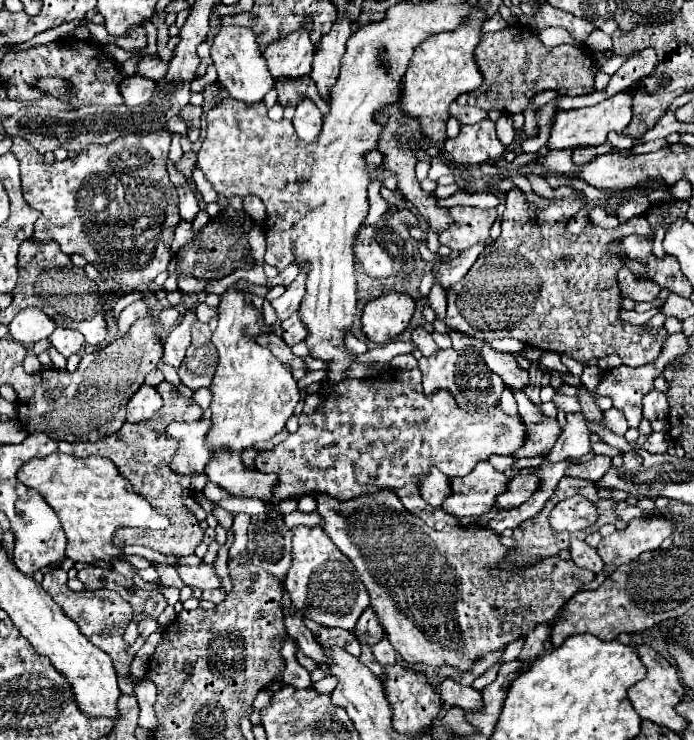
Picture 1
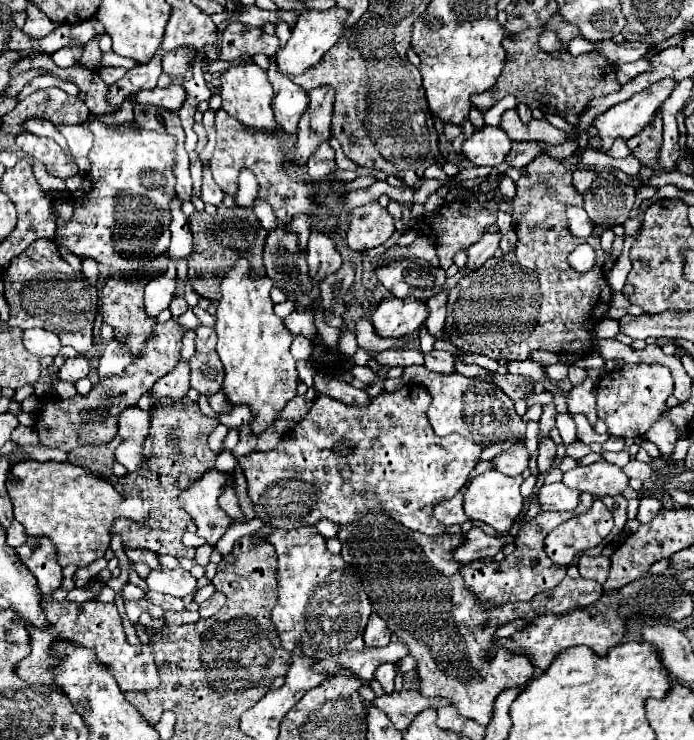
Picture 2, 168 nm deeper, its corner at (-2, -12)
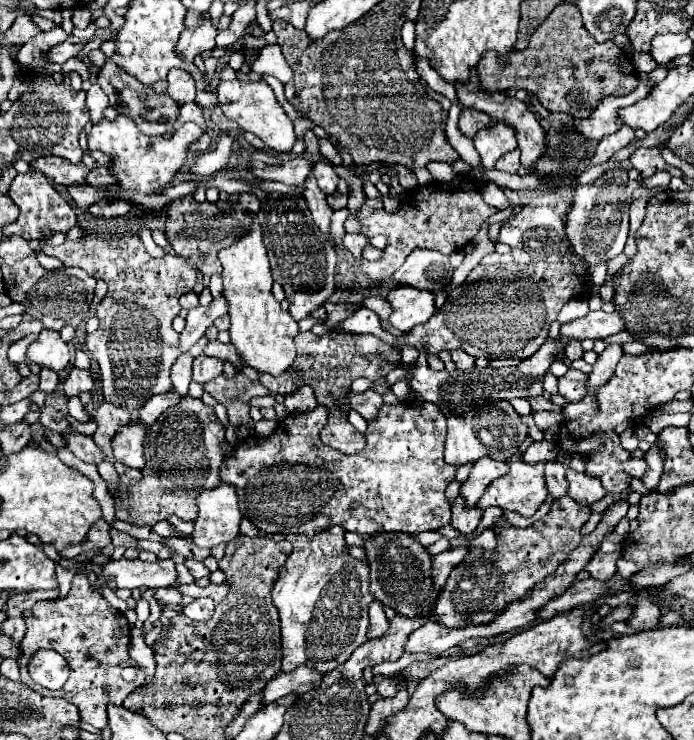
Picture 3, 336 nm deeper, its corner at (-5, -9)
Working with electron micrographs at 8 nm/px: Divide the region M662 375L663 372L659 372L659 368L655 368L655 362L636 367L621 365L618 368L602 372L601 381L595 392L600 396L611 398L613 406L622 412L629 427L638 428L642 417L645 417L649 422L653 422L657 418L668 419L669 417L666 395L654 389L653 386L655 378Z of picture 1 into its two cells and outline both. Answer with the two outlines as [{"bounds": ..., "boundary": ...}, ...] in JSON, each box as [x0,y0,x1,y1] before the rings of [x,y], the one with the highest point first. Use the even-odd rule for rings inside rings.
[{"bounds":[596,362,662,428],"boundary":[[[655,362],[643,366],[618,368],[602,372],[596,391],[600,396],[613,400],[613,406],[619,409],[627,419],[629,427],[638,428],[642,420],[642,396],[654,389],[654,380],[662,376]]]},{"bounds":[642,389,669,422],"boundary":[[[653,389],[646,396],[642,396],[642,417],[649,422],[653,422],[657,418],[668,419],[669,405],[663,392]]]}]

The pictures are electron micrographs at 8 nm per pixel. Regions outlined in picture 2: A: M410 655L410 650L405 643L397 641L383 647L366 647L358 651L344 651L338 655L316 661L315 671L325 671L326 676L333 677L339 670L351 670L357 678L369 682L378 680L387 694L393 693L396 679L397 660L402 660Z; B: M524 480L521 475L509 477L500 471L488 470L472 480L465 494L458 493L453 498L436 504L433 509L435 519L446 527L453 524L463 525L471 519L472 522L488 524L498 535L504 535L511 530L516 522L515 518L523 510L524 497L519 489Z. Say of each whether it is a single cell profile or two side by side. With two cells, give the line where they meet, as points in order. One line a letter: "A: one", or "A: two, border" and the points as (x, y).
A: two, border (394, 664), (391, 662), (381, 663), (373, 672), (374, 678)
B: two, border (464, 494), (463, 510), (469, 519)

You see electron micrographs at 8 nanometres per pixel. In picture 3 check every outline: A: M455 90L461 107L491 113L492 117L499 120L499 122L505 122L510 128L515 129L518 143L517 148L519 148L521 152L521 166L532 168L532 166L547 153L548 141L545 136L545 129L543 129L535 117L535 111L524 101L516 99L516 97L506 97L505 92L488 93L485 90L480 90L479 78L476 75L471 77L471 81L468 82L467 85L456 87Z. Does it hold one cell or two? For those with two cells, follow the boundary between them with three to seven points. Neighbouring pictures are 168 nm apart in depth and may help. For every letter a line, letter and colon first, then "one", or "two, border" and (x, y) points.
A: one

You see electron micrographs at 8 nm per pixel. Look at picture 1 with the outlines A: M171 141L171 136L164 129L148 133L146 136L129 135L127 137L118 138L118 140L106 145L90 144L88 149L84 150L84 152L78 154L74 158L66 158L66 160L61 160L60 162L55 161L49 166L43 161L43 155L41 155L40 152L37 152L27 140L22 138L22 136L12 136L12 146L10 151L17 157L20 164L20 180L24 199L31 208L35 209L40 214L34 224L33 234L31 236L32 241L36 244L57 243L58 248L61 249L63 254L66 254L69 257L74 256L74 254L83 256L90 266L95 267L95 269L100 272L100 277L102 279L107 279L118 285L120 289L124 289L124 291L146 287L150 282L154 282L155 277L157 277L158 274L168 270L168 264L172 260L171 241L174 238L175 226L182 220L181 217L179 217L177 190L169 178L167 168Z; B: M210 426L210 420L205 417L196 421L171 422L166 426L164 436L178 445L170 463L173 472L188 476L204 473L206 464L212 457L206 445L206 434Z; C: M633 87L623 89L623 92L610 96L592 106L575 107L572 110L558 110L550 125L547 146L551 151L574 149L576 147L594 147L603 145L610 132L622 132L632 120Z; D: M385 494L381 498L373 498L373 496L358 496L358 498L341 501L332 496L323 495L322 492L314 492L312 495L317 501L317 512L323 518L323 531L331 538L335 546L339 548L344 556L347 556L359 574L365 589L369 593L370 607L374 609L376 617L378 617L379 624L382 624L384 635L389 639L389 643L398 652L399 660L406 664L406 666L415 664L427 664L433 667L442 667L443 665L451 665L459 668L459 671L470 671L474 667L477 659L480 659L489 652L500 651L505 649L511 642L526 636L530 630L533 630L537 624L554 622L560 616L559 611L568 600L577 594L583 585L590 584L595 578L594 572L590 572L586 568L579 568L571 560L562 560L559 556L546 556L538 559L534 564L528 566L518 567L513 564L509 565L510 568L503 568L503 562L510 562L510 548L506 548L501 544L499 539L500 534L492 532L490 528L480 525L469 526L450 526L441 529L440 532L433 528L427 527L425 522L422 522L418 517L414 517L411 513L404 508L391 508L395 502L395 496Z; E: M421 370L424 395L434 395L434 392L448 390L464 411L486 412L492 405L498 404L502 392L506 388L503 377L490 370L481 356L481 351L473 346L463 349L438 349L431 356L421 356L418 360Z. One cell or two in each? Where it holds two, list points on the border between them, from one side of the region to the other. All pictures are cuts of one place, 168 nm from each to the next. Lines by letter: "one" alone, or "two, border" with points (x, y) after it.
A: one
B: one
C: one
D: one
E: one

